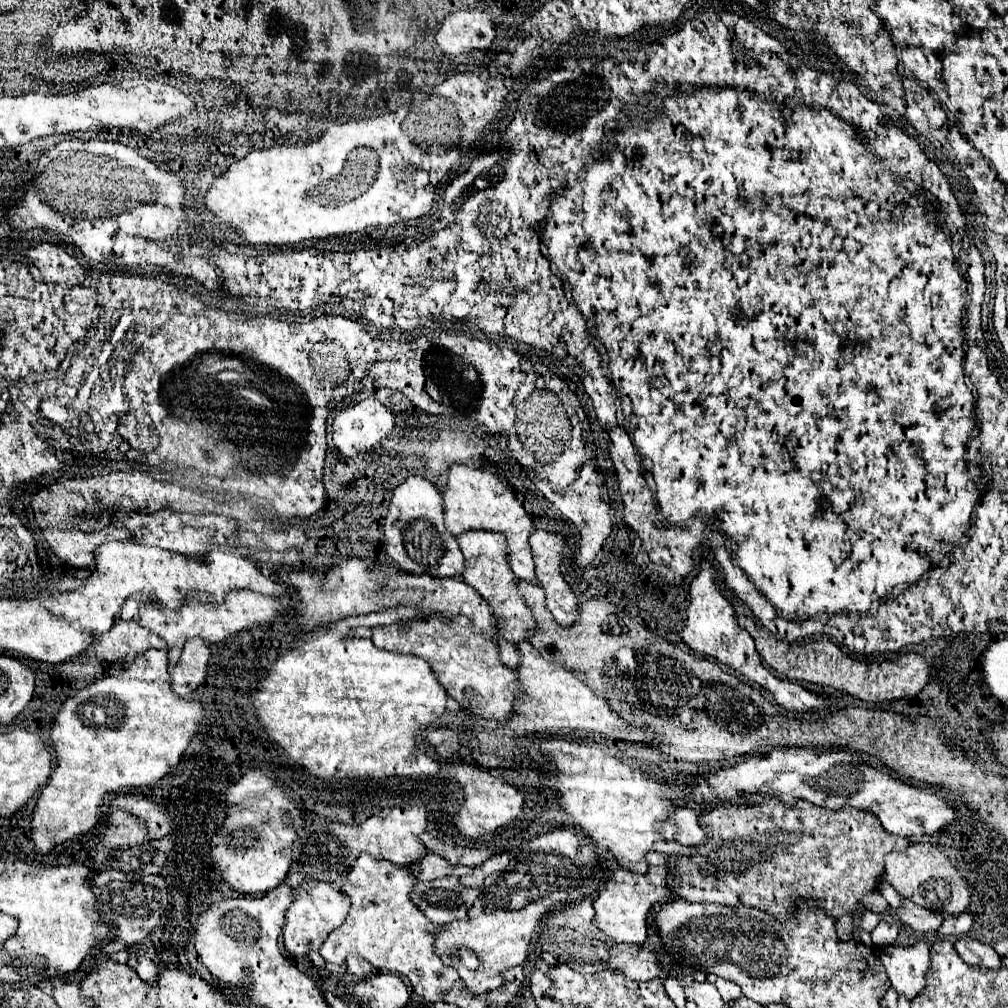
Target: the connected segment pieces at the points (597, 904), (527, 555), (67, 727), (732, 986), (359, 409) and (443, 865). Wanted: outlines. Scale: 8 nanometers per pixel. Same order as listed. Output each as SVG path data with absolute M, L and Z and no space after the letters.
M650 851L646 855L646 863L650 867L646 875L634 875L630 871L618 869L604 883L604 889L594 899L594 909L596 909L594 925L604 935L608 935L610 939L614 939L616 943L642 945L646 941L646 935L648 935L648 931L646 931L648 929L646 917L648 917L650 909L656 903L666 903L670 899L676 899L676 895L672 895L672 891L668 891L668 887L666 887L666 883L668 883L668 855Z
M452 465L448 471L448 481L442 489L442 511L446 529L452 535L460 535L468 529L486 529L486 531L500 531L508 541L508 563L512 573L522 581L534 581L534 561L528 537L534 531L532 519L518 503L518 499L506 489L506 485L492 475L490 471L472 469L466 465Z
M150 649L144 655L138 655L126 669L108 675L76 695L68 697L60 711L54 715L50 727L50 743L56 753L56 769L48 777L48 783L42 787L38 801L30 813L32 823L32 843L36 855L52 855L56 845L72 839L78 831L88 831L96 826L102 799L107 793L120 791L122 787L136 787L150 783L152 785L172 767L178 765L180 755L188 747L190 739L198 729L198 721L204 717L202 703L184 699L176 695L170 687L170 673L166 665L164 651Z
M708 975L708 977L706 977L706 981L708 981L708 983L712 983L712 985L716 985L718 993L720 993L720 995L722 995L722 999L726 999L726 1001L736 1001L736 999L740 999L740 997L742 997L740 987L736 987L736 983L732 983L732 981L726 981L726 979L716 977L716 975Z
M368 397L338 413L332 423L332 439L344 457L370 451L394 429L392 411L378 399Z
M426 853L420 861L410 863L408 865L410 873L418 879L418 881L434 881L440 877L462 877L462 875L470 875L472 867L460 867L460 865L452 865L446 859L434 855L434 853Z

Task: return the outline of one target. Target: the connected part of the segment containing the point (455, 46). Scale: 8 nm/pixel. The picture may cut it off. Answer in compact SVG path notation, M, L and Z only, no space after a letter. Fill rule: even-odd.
M456 11L442 21L436 33L436 41L444 53L460 55L472 49L488 47L488 41L492 41L492 35L496 35L496 31L494 31L494 21L490 13Z

